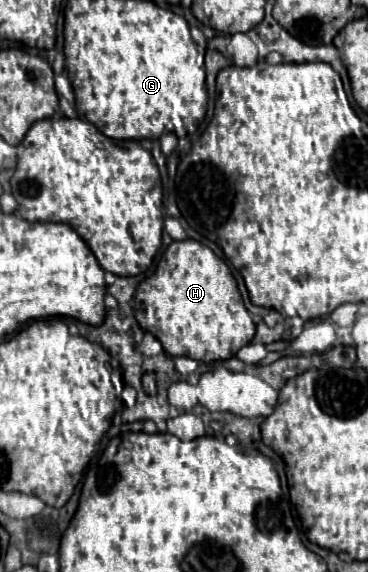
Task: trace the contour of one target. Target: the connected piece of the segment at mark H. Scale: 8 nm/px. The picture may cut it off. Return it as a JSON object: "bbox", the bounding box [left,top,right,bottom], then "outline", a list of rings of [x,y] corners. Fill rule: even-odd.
{"bbox":[134,239,256,363],"outline":[[[192,239],[170,243],[156,273],[138,285],[134,317],[144,331],[150,331],[162,343],[168,355],[184,355],[202,363],[234,357],[256,333],[228,265],[206,245]]]}

